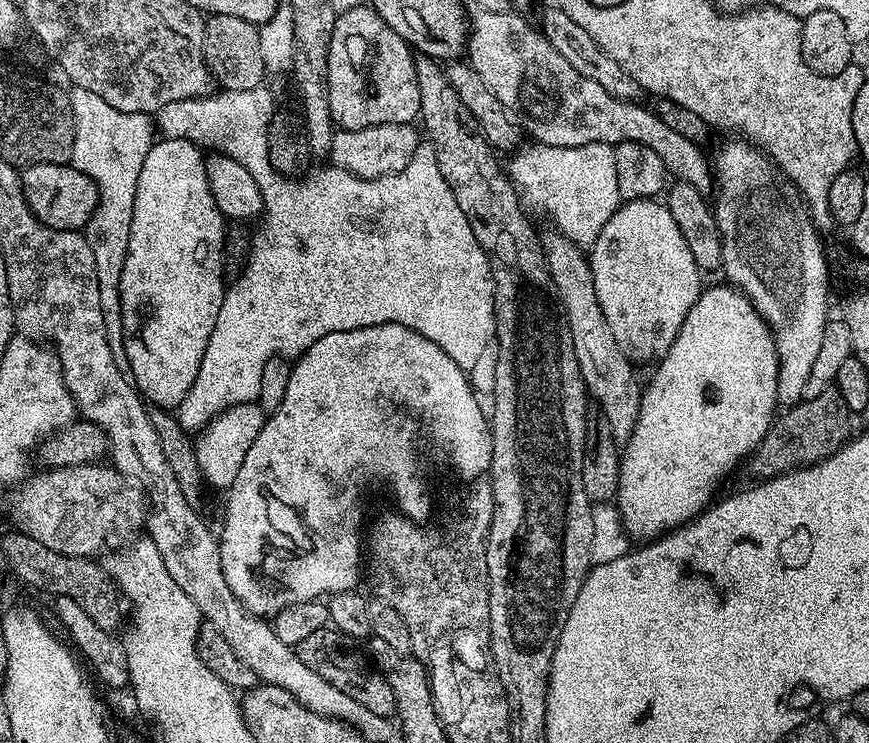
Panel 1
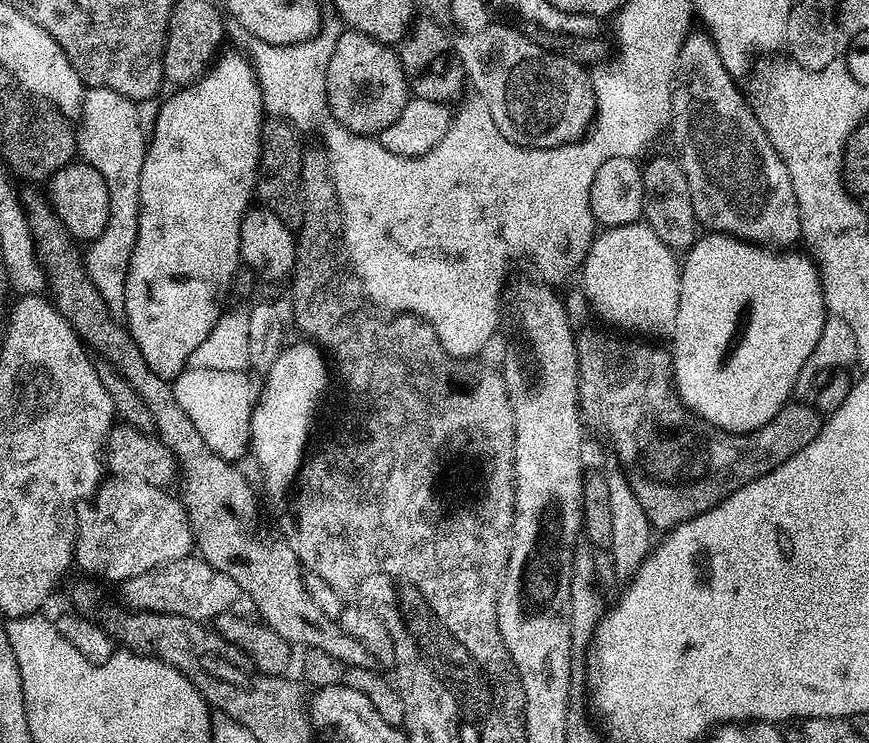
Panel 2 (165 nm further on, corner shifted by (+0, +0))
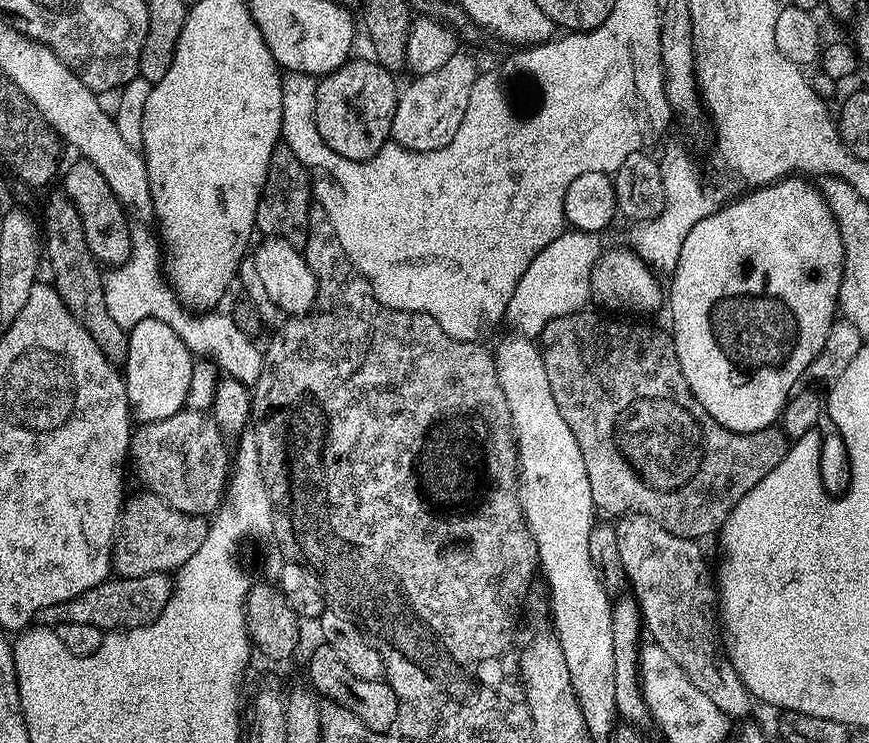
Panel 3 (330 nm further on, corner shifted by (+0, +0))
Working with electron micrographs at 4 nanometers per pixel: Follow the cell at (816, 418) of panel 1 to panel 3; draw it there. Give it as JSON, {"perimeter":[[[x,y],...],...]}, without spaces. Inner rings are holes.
{"perimeter":[[[581,310],[571,312],[565,316],[555,316],[549,324],[545,324],[538,337],[539,347],[544,353],[544,365],[546,366],[546,378],[550,378],[550,394],[554,394],[554,402],[558,402],[558,410],[562,418],[566,418],[566,426],[574,434],[578,442],[578,450],[582,450],[582,462],[586,462],[586,478],[590,478],[590,494],[592,503],[601,513],[613,512],[613,517],[619,518],[629,512],[637,512],[650,517],[658,526],[670,530],[670,534],[681,536],[687,540],[703,541],[703,536],[719,533],[721,524],[734,510],[734,506],[782,458],[788,453],[790,447],[789,437],[780,431],[779,427],[763,428],[753,432],[735,432],[724,428],[707,410],[694,398],[686,378],[682,374],[682,366],[678,362],[676,343],[667,331],[660,328],[651,328],[648,324],[627,324],[624,320],[611,320],[608,316],[599,316],[596,312]]]}

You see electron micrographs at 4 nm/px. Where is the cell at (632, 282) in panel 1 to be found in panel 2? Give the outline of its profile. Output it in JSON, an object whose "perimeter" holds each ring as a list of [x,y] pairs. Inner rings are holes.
{"perimeter":[[[637,222],[618,226],[617,228],[604,228],[593,239],[592,245],[584,255],[582,273],[584,272],[584,296],[588,304],[608,324],[621,328],[621,333],[635,334],[640,338],[656,338],[652,336],[667,337],[675,329],[678,318],[678,294],[680,293],[681,261],[677,253],[654,234],[650,225]]]}

